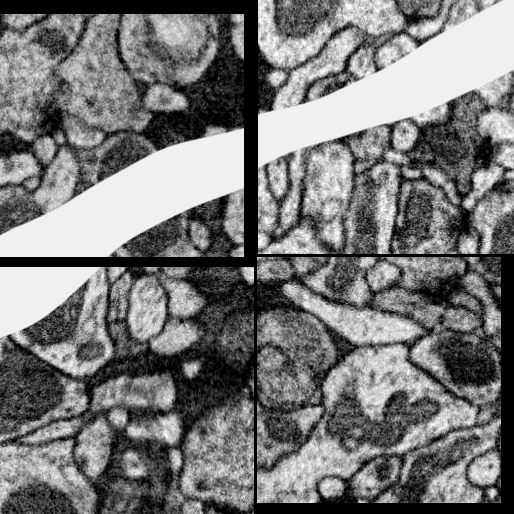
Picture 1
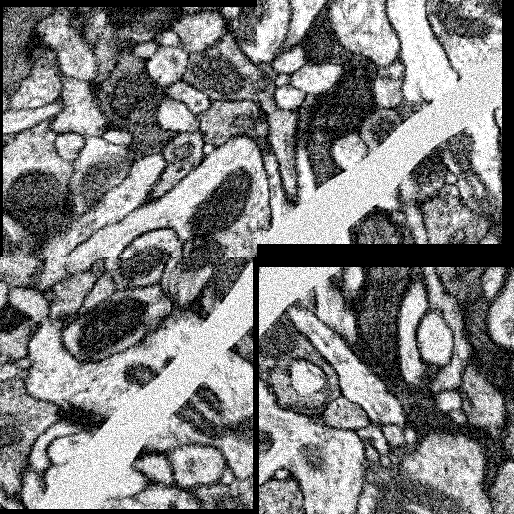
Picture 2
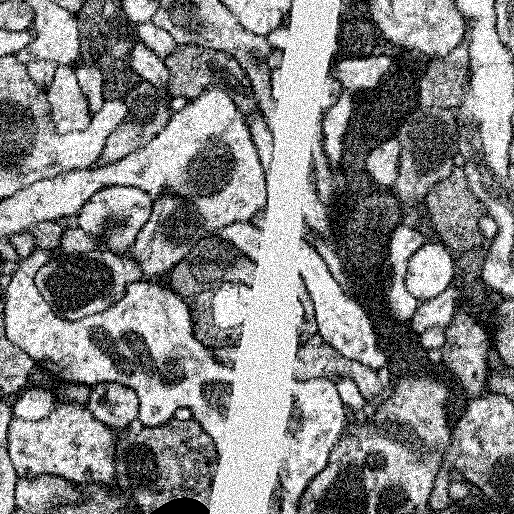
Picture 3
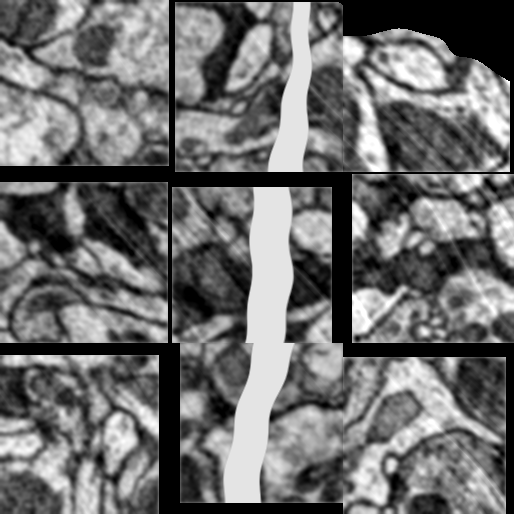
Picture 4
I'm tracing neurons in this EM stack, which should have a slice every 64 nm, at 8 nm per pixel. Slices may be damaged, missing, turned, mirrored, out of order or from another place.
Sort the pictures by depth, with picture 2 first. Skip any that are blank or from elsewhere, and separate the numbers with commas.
2, 3, 4, 1

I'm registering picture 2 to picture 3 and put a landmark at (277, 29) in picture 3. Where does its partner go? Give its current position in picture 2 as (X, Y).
(281, 55)

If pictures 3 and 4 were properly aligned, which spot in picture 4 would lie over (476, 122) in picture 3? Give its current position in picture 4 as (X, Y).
(164, 129)

